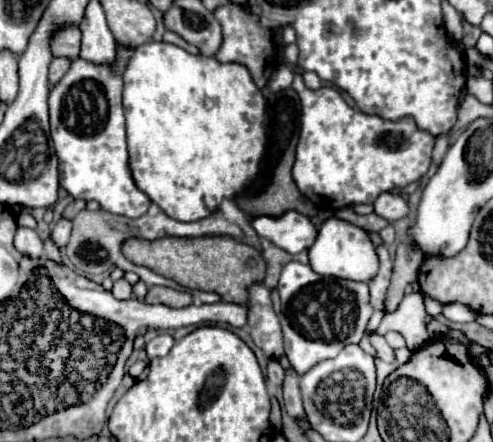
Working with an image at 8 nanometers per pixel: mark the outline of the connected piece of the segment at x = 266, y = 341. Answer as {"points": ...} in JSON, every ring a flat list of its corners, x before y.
{"points":[[253,283,247,293,247,329,257,347,261,347,271,359,279,359,283,355,283,335,271,305,269,289,263,283]]}

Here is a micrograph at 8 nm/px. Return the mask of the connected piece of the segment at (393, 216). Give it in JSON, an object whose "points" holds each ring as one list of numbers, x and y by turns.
{"points":[[381,193,373,203,373,207,375,207,375,213,387,221,403,219,409,213,407,201,401,195,393,195,393,193]]}

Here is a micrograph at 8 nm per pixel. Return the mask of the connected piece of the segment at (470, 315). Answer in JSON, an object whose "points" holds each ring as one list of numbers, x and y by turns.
{"points":[[459,303,445,305,443,315,445,315,449,321,457,321,457,323,467,323,467,321,475,321,475,319,477,319,477,315,475,315,469,307,459,305]]}

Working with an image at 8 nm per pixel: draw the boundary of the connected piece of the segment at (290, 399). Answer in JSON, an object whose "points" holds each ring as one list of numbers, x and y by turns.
{"points":[[293,367,285,371,285,381,283,381,283,397,285,397,285,407,287,413,295,419,303,415,303,403,301,403,301,391,299,391,299,375]]}

